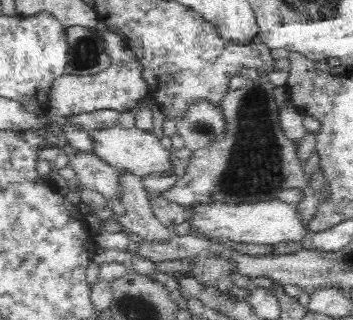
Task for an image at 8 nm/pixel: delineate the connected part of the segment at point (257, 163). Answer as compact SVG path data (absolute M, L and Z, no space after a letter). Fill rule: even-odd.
M249 80L241 89L229 90L219 105L227 121L227 136L209 148L195 150L186 166L186 174L169 190L158 193L158 196L169 203L189 209L191 206L205 206L215 202L265 202L277 199L279 192L283 190L296 188L303 192L302 200L297 203L297 210L301 212L301 218L309 228L309 221L317 211L320 198L309 188L304 168L297 159L297 147L281 128L280 106L273 92Z

